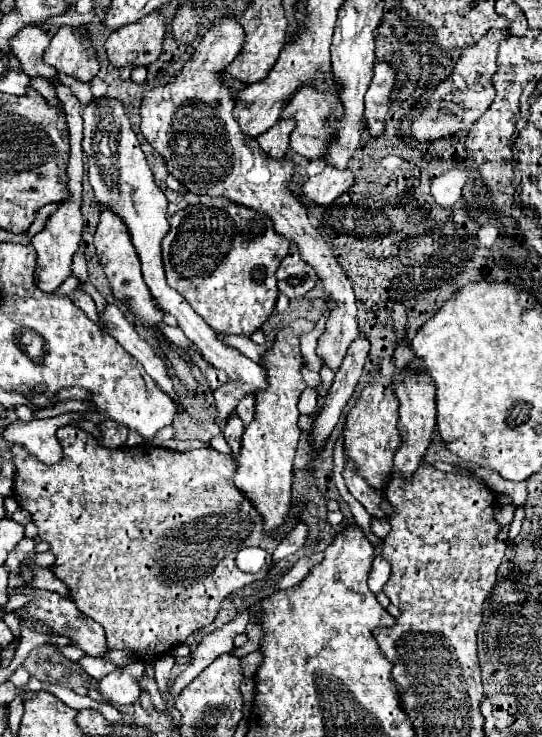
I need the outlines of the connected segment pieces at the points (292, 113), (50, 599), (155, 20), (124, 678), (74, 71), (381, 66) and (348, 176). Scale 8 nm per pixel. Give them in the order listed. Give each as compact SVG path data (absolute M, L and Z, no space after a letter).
M301 86L291 98L289 102L285 104L285 108L281 110L281 120L289 118L295 122L295 128L291 132L291 148L309 158L309 160L317 160L317 156L321 158L321 154L325 152L325 146L329 144L329 138L333 134L333 128L327 126L327 118L329 114L335 114L335 116L341 116L341 102L339 102L339 96L331 90L319 90L317 86Z
M31 584L17 586L17 588L7 588L7 594L9 594L9 596L13 596L13 594L25 594L25 596L31 596L31 602L27 602L27 604L23 606L25 612L27 612L31 618L35 618L35 620L45 622L53 634L67 636L67 638L69 638L77 648L81 648L85 654L99 658L99 656L107 650L103 628L101 628L95 620L91 620L91 618L87 618L85 614L81 614L81 612L77 610L77 606L75 606L69 598L59 596L57 592L49 592L49 590L35 588L35 586L31 586Z
M157 12L127 24L109 34L105 42L107 58L115 68L123 66L151 66L161 54L165 34L165 18Z
M133 662L127 664L125 668L119 668L105 678L99 680L99 694L101 700L111 702L111 704L133 704L139 700L141 688L139 688L139 678L143 674L143 664Z
M59 28L43 54L43 60L59 74L73 76L81 82L91 82L91 78L99 72L99 62L91 40L83 40L83 34L85 32L81 28Z
M387 62L375 64L373 80L365 94L365 126L371 136L379 136L385 130L385 118L389 108L389 92L395 82L395 72Z
M327 166L321 174L307 178L307 182L303 184L303 196L317 206L327 206L343 192L347 192L353 182L355 180L349 168L337 170L333 166Z

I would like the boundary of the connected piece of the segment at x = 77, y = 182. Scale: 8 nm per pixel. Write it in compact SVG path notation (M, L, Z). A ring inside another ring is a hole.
M60 84L56 89L59 100L63 103L64 112L69 127L70 159L69 159L69 198L61 205L57 212L53 212L45 224L45 228L35 234L31 239L35 251L37 252L37 266L35 270L35 283L39 290L45 293L53 293L57 286L65 282L65 278L71 276L71 258L77 252L77 246L81 242L81 230L83 230L83 218L81 218L82 201L82 140L83 140L83 118L81 116L81 104L77 97L65 86Z

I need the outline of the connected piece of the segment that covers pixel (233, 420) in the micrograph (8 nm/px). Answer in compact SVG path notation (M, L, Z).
M233 412L229 416L229 420L225 422L225 428L223 428L223 436L225 440L229 442L231 446L231 452L237 452L241 448L241 434L243 434L243 420Z

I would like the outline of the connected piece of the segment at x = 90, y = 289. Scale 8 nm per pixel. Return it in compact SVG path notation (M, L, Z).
M82 283L81 288L93 298L98 314L99 312L103 312L105 306L107 305L107 302L96 290L96 288L89 283Z

